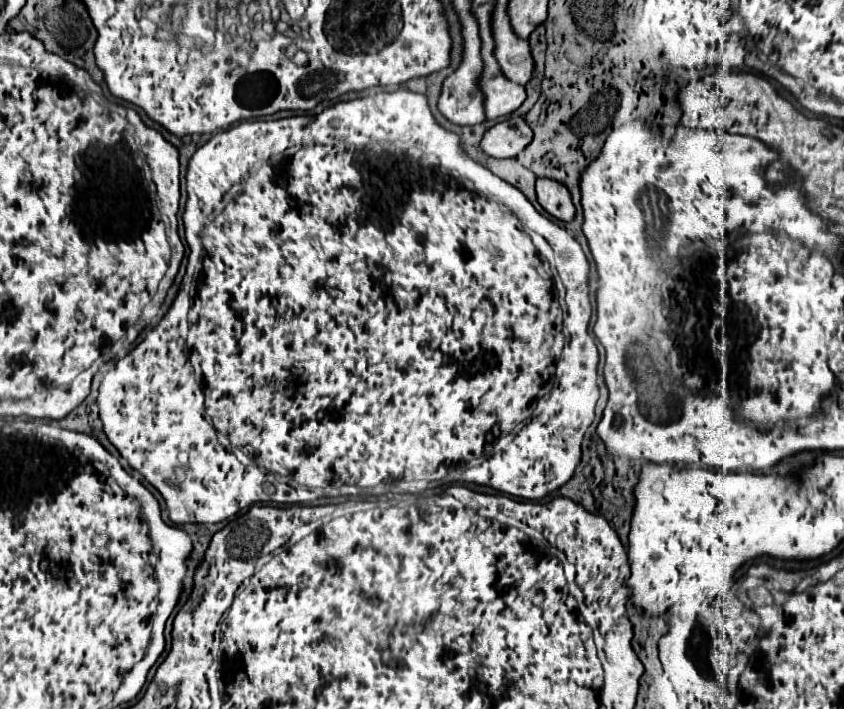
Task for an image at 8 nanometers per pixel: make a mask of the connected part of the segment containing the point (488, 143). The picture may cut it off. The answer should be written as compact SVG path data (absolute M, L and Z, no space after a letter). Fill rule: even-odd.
M512 116L510 122L494 124L480 142L480 148L492 158L514 158L518 156L526 144L532 140L532 130L524 122L524 118Z

